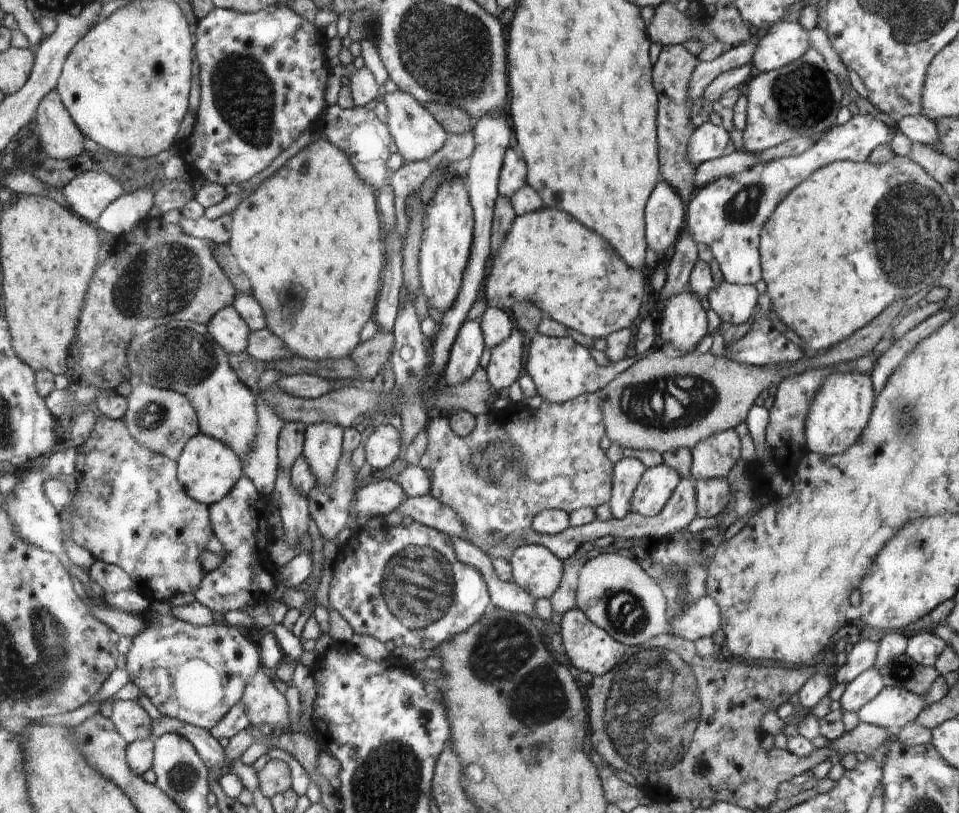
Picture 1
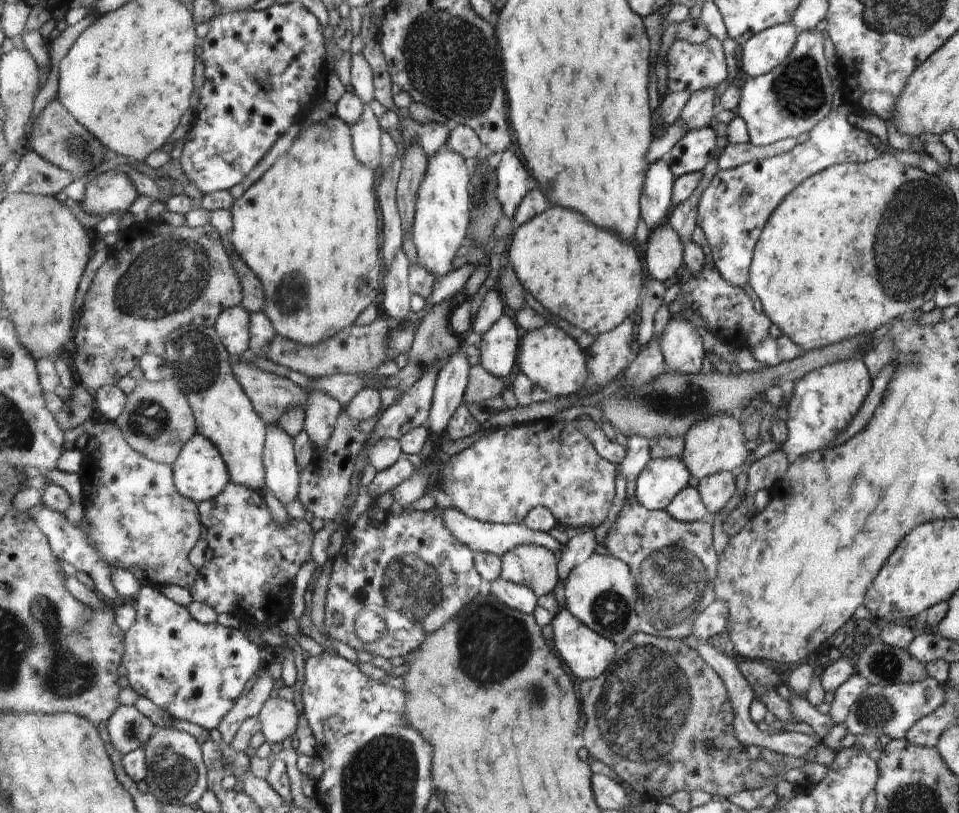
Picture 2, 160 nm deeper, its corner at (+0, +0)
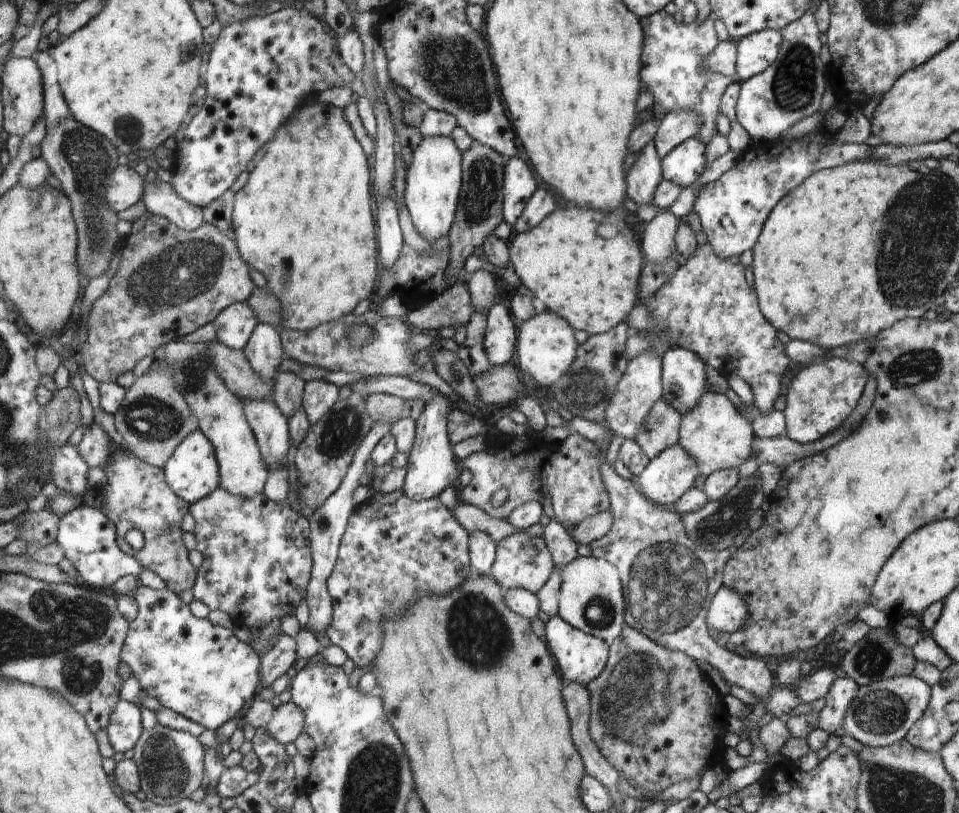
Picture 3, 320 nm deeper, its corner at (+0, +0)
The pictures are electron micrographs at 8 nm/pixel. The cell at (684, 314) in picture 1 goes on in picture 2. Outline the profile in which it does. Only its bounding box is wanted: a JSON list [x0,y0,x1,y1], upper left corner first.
[660,319,704,375]

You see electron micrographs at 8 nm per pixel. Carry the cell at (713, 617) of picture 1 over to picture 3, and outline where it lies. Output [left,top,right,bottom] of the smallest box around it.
[707,586,749,632]

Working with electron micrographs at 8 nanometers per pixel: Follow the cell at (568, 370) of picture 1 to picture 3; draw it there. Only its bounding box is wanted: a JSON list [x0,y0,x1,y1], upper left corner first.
[516,309,578,388]

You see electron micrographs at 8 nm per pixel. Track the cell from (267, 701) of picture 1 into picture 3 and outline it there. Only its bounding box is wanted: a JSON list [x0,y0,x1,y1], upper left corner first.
[266,703,305,746]

